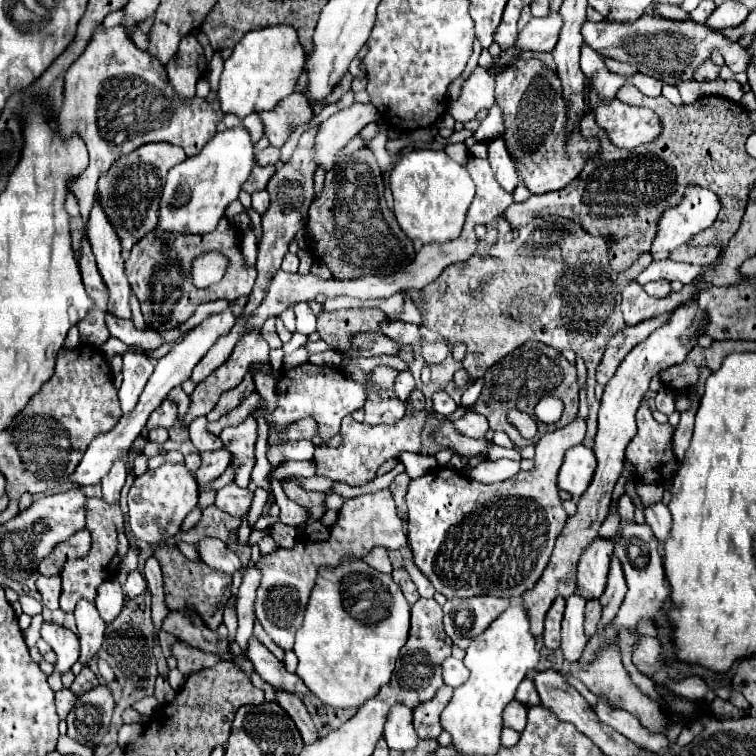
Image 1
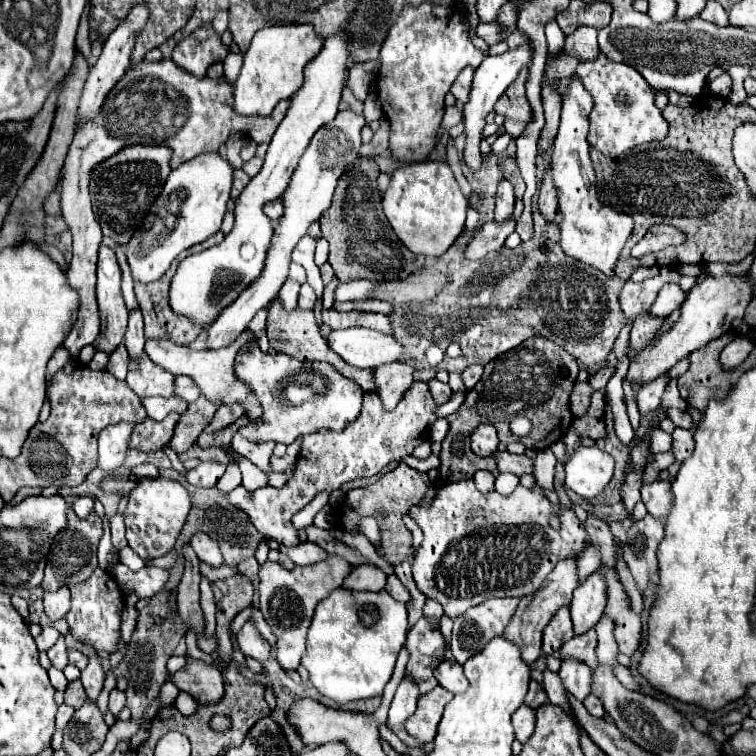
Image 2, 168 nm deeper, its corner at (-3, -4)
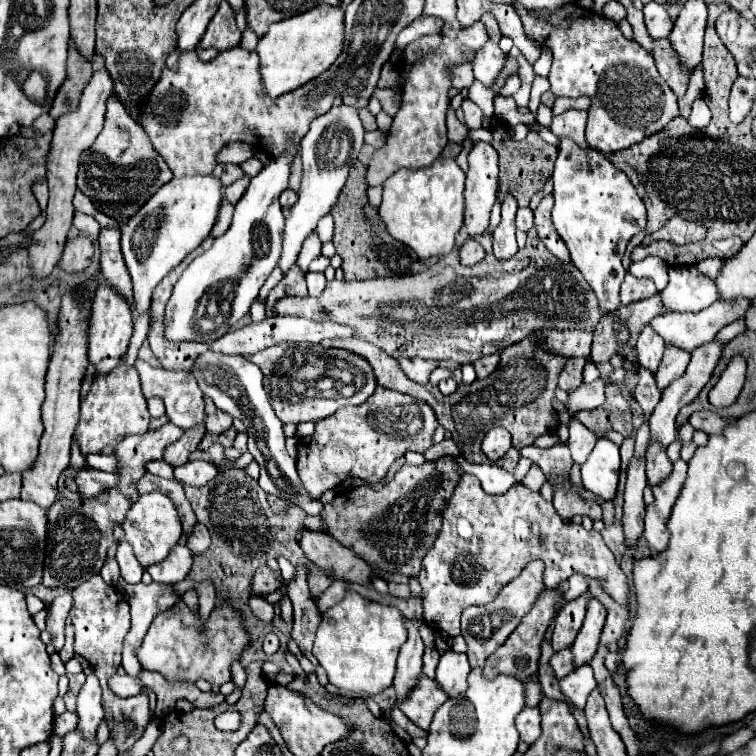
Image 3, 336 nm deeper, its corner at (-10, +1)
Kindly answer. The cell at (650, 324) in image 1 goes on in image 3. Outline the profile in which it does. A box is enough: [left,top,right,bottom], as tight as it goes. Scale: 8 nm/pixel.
[566,378,606,414]

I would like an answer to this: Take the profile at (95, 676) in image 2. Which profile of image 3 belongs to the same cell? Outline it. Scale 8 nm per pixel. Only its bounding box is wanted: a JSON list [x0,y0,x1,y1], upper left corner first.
[76,674,104,738]

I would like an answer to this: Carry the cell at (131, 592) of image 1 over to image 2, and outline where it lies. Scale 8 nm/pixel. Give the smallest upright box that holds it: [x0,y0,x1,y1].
[111,563,169,599]

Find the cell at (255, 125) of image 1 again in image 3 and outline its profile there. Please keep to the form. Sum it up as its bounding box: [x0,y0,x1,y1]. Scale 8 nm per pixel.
[220,142,254,164]

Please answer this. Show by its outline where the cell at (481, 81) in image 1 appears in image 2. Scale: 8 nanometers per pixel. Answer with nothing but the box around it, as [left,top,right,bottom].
[451,67,475,103]

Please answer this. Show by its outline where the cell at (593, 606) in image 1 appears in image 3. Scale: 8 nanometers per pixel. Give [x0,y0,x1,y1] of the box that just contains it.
[552,648,574,678]

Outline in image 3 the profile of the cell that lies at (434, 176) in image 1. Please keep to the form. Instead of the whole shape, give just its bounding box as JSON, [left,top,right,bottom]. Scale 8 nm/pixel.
[380,158,466,258]

